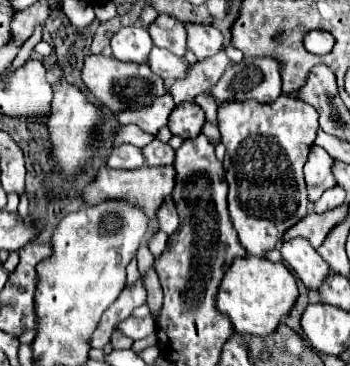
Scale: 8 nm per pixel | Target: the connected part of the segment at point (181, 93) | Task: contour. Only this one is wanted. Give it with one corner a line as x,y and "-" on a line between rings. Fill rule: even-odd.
218,53
206,61
198,61
190,67
190,73
182,81
174,81
170,85
170,95
176,105
182,105
186,101
194,101
196,95
208,93
210,85
222,77
226,67
234,65
226,53

